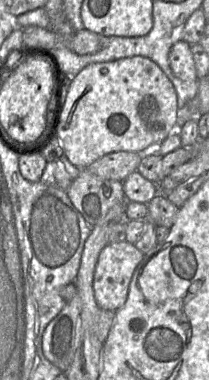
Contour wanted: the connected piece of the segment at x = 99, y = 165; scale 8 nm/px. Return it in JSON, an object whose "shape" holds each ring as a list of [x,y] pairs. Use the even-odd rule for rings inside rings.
{"shape":[[[117,151],[99,158],[86,169],[101,178],[123,182],[132,172],[137,171],[140,161],[138,152]]]}

